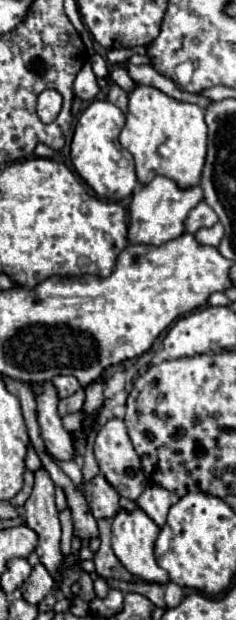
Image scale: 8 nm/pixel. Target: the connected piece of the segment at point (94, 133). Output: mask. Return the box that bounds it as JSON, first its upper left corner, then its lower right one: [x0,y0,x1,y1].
[71,100,137,202]

